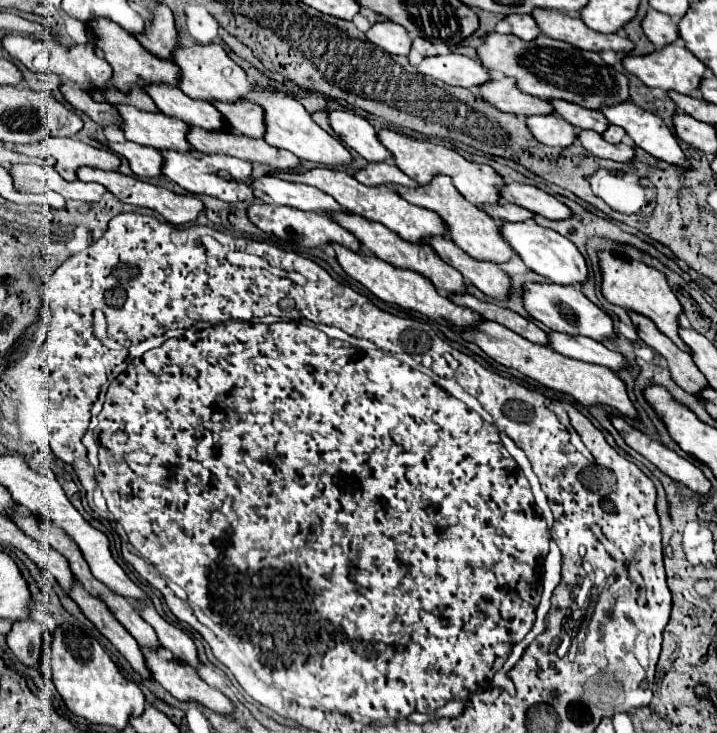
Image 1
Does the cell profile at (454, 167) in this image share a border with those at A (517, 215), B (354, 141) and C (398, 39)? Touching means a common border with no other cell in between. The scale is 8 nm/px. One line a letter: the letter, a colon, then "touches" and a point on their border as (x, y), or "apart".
A: touches (492, 204)
B: touches (385, 147)
C: apart

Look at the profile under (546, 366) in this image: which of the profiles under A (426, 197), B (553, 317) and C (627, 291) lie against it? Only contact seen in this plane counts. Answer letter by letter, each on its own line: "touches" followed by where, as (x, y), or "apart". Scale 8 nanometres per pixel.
A: apart
B: apart
C: apart

